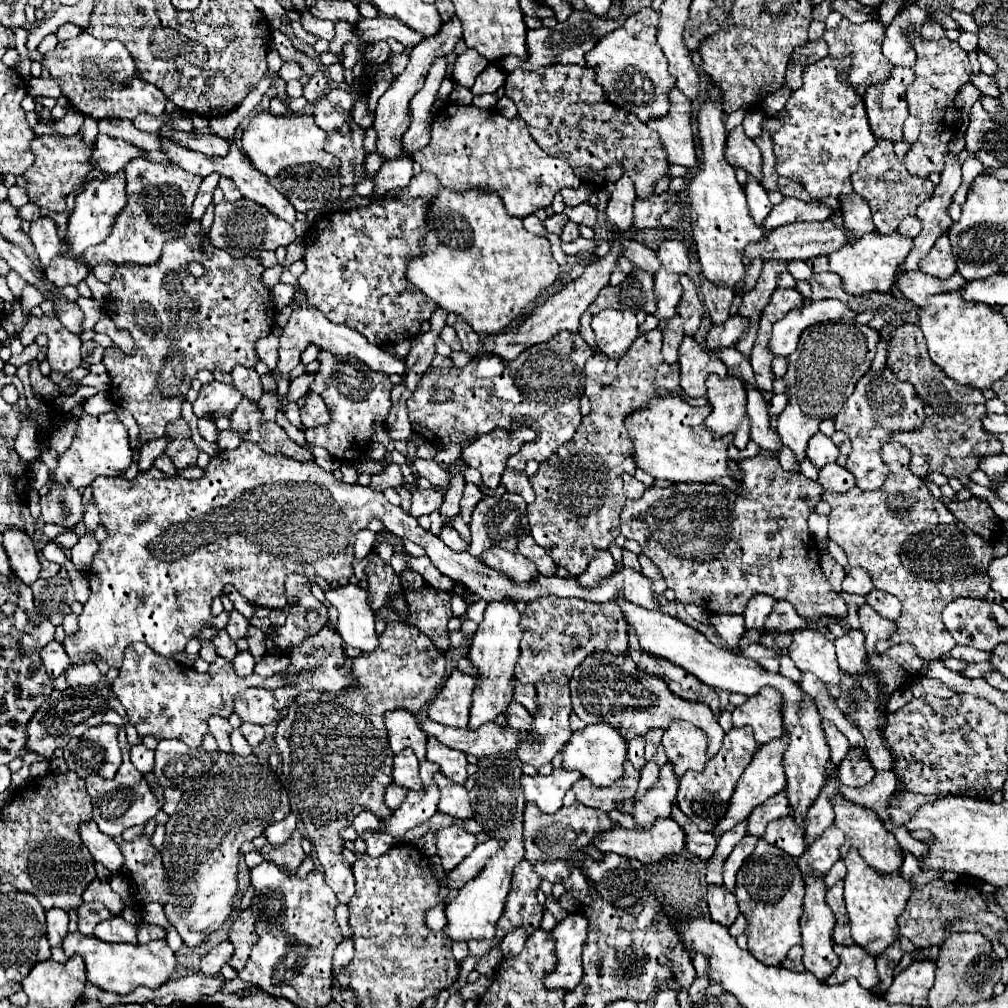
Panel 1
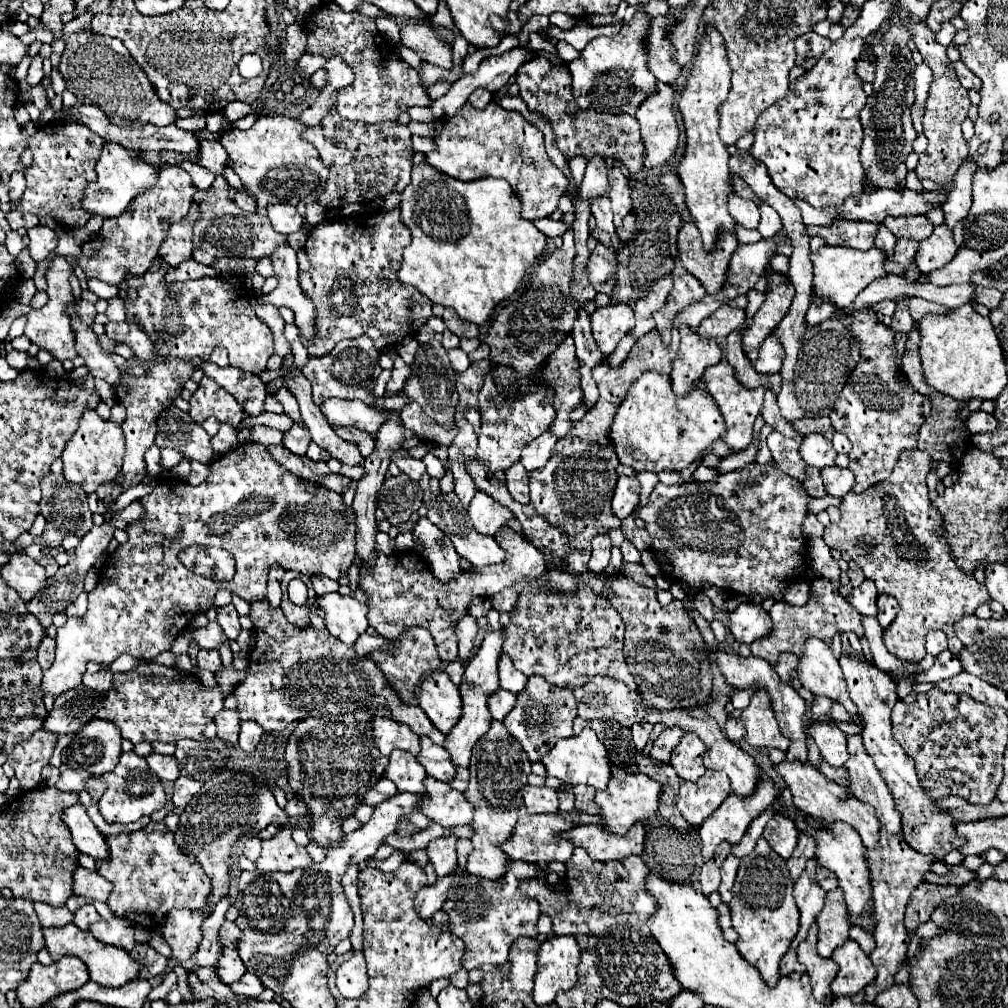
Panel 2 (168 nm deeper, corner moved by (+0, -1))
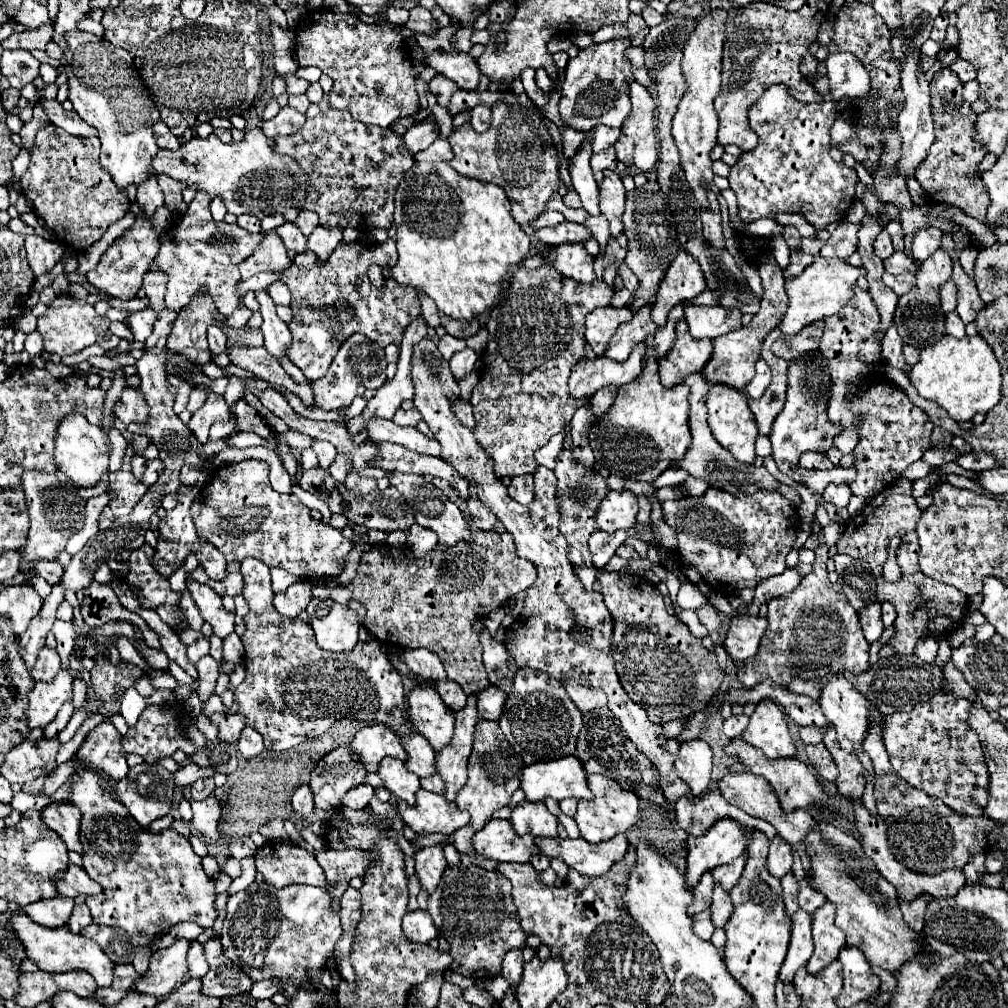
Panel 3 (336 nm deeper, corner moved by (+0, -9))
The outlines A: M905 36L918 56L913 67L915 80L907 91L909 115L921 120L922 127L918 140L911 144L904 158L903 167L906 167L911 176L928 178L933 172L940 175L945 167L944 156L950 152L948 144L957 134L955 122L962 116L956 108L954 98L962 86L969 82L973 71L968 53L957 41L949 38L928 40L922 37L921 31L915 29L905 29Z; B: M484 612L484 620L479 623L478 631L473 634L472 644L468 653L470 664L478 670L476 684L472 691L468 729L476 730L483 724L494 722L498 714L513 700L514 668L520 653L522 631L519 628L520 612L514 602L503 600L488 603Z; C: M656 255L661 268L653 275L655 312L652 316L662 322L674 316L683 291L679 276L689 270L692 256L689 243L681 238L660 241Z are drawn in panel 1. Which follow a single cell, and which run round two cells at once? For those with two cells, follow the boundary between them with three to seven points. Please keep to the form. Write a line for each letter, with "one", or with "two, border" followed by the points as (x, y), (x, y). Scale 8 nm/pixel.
A: one
B: one
C: one

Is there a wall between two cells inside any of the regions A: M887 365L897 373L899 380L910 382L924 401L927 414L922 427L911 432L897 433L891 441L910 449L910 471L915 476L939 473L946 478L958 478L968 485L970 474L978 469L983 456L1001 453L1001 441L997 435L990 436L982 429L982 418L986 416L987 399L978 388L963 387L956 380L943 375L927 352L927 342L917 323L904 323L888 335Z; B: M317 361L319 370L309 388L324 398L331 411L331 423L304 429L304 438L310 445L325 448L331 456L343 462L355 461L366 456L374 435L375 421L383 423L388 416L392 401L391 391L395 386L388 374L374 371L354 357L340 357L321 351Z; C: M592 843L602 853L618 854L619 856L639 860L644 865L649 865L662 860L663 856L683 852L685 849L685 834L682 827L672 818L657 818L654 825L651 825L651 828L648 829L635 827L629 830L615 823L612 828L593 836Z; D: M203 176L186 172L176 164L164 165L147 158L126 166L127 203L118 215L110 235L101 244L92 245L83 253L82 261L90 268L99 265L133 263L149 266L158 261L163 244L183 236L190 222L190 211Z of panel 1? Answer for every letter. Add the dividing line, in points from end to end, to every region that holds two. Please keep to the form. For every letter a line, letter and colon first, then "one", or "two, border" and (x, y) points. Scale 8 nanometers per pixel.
A: one
B: one
C: one
D: one

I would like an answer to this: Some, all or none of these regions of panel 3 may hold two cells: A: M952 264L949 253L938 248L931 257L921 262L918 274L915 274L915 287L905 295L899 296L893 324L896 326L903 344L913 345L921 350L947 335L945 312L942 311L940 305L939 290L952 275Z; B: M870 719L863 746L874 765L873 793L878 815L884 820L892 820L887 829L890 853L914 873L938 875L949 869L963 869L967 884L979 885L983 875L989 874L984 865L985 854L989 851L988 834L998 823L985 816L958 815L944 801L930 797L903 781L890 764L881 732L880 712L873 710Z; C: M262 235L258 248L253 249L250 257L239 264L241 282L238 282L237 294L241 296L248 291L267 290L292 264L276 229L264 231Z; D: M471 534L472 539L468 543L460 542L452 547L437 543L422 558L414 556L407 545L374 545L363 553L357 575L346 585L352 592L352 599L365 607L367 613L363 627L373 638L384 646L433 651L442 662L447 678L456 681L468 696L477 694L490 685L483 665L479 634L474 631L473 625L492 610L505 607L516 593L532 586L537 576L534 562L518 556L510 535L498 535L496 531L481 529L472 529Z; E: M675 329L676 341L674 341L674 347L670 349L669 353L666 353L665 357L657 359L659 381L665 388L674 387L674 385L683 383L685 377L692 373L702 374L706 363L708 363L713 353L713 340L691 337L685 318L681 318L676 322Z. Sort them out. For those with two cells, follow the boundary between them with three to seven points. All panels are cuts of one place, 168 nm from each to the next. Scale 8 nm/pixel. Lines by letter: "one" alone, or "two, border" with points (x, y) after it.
A: one
B: two, border (984, 854), (977, 854), (963, 870)
C: two, border (279, 273), (277, 271), (261, 271), (241, 280)
D: one
E: one

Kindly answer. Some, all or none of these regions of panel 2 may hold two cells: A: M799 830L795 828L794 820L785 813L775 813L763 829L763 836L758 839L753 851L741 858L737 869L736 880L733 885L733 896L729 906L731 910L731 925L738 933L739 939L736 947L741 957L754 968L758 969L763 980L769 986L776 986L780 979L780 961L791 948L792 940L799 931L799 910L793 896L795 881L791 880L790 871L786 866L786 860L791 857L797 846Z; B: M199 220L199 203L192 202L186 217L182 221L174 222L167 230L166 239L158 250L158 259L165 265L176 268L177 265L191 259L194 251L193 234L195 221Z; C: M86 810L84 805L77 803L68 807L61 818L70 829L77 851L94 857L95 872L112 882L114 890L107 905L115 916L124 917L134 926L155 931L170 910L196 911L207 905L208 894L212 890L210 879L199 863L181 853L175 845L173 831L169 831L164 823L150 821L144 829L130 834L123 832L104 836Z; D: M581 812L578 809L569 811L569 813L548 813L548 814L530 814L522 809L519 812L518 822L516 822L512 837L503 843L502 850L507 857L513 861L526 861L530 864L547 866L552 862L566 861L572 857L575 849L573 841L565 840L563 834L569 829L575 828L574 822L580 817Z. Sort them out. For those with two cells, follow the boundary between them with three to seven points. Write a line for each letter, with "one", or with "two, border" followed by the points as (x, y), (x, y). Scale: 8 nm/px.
A: two, border (763, 835), (769, 846), (785, 860)
B: one
C: two, border (106, 836), (105, 840), (110, 852), (109, 858), (96, 860)
D: one

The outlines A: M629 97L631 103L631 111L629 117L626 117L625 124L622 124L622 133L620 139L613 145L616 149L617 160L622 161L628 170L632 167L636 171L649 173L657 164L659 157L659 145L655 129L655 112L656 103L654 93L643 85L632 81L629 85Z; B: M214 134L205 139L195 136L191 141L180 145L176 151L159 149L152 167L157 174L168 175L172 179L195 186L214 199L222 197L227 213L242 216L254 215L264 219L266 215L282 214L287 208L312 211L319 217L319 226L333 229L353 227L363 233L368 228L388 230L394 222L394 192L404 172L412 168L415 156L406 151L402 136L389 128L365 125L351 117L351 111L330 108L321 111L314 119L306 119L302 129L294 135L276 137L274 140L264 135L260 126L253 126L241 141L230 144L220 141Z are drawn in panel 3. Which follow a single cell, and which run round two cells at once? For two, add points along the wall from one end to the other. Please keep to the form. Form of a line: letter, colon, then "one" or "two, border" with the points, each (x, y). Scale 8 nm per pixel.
A: two, border (621, 135), (628, 136), (633, 142), (632, 166)
B: two, border (273, 140), (270, 146), (279, 154), (291, 156), (305, 174), (306, 194), (298, 207)

